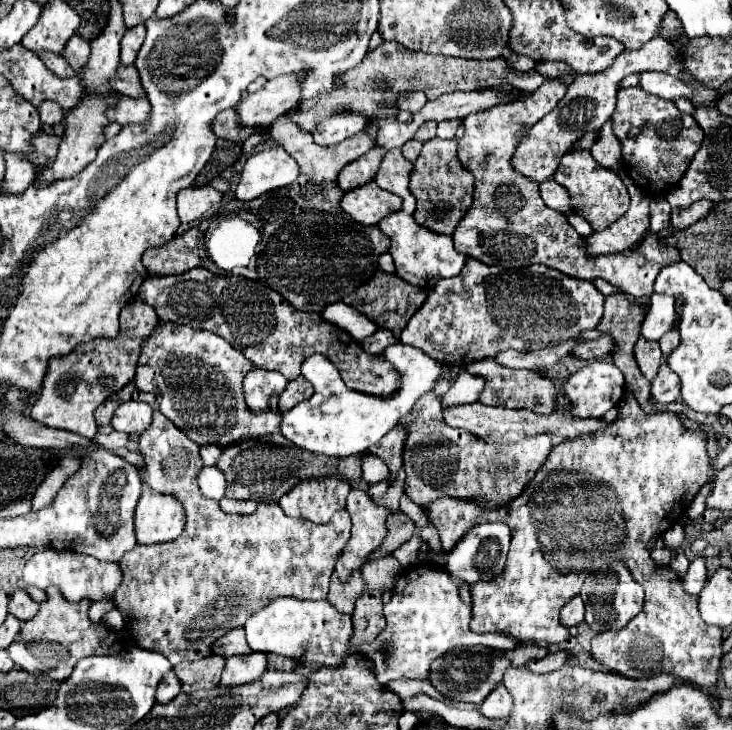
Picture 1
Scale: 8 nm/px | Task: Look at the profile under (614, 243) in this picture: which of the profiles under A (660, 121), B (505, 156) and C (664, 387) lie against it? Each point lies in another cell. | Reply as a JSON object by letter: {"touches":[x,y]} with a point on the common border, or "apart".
{"A":{"touches":[637,185]},"B":{"touches":[603,253]},"C":"apart"}

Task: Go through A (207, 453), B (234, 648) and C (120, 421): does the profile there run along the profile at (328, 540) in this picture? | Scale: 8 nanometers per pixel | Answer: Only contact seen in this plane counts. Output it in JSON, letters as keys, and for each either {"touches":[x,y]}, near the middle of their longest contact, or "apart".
{"A":{"touches":[200,456]},"B":{"touches":[220,637]},"C":{"touches":[149,424]}}

